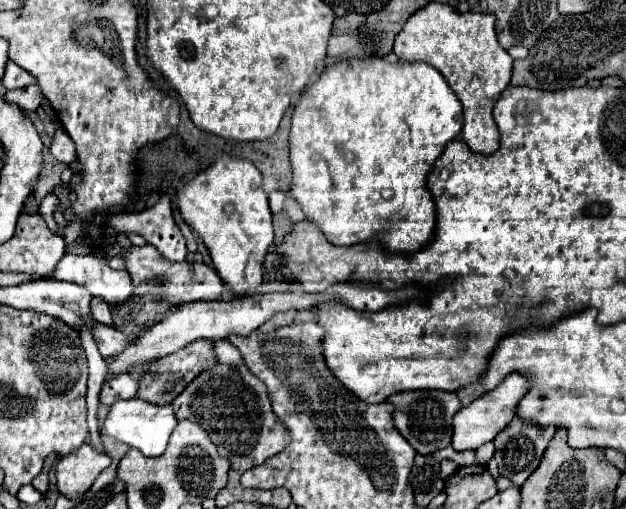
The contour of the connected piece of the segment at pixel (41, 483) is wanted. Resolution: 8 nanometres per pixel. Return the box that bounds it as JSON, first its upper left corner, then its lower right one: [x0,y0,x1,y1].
[31,454,55,492]

